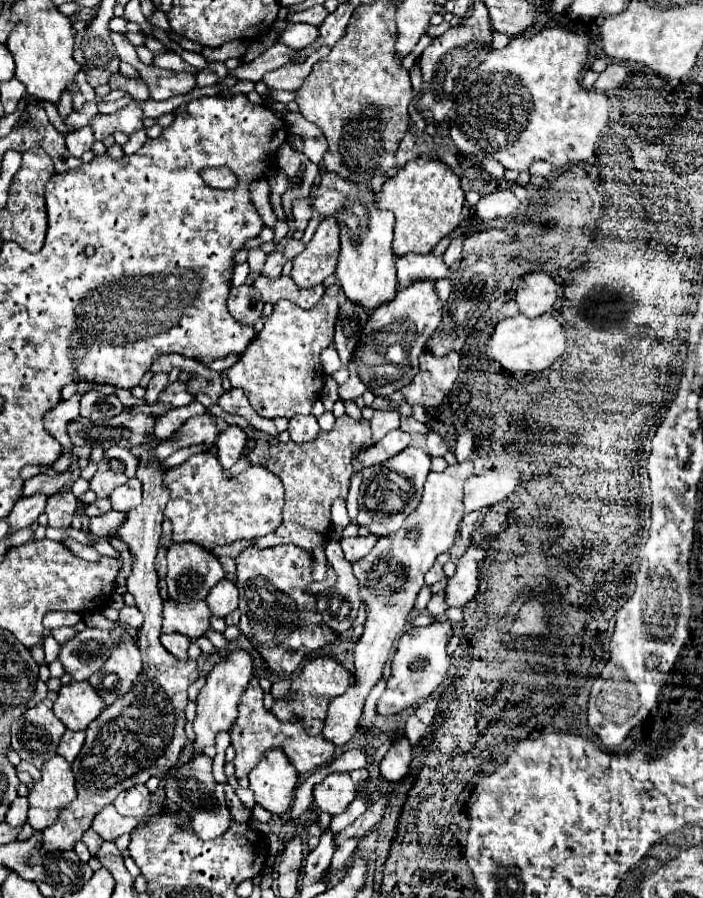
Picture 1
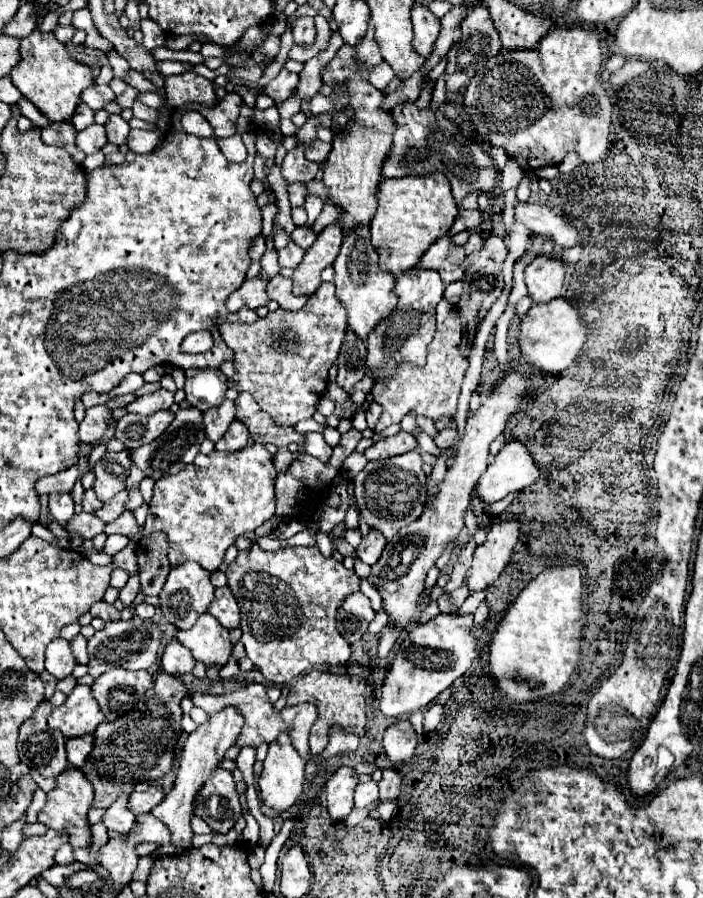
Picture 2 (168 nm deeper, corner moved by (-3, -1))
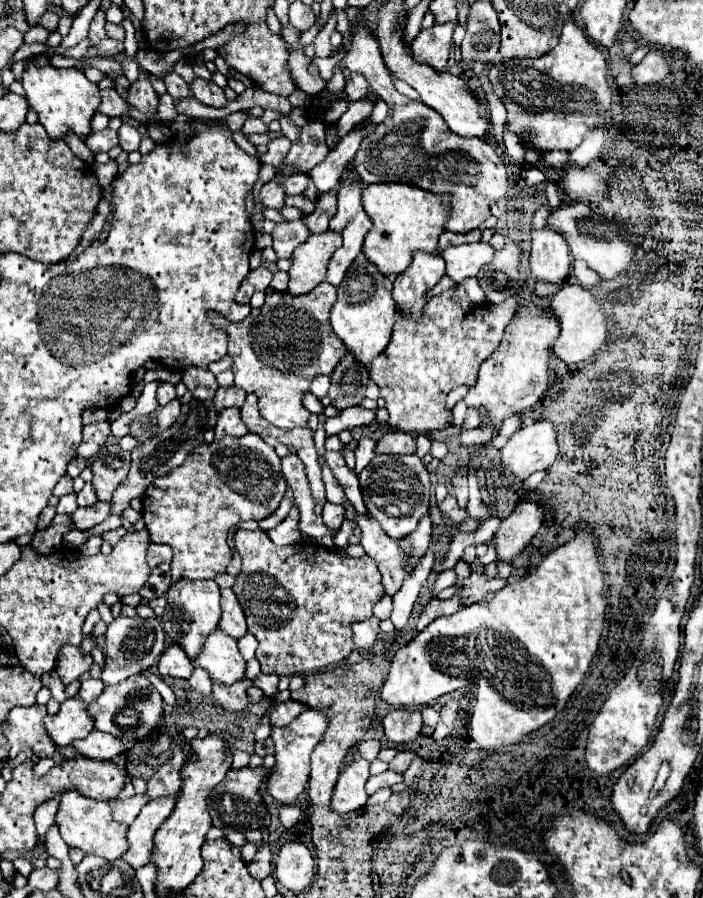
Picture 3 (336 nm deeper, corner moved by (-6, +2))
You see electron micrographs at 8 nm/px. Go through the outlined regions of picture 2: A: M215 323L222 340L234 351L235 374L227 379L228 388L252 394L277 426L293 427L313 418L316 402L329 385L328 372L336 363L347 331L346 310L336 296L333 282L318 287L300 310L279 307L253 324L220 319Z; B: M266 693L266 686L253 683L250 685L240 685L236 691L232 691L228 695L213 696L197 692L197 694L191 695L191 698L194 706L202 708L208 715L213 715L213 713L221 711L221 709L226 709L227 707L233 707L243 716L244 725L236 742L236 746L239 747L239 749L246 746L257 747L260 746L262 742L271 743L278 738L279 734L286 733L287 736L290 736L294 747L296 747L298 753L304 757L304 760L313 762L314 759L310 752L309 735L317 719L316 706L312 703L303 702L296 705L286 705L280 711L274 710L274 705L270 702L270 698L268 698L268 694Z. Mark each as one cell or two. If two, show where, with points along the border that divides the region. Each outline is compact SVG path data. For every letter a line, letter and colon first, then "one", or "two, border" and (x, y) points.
A: one
B: one

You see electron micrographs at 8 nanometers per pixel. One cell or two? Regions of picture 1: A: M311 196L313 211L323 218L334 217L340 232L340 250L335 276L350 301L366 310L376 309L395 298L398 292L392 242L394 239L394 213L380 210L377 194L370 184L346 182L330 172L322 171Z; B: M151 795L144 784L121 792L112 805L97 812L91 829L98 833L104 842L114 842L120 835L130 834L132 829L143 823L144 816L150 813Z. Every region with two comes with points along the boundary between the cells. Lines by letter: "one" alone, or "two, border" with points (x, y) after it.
A: one
B: two, border (113, 804), (112, 806), (120, 814), (136, 816), (142, 819)

